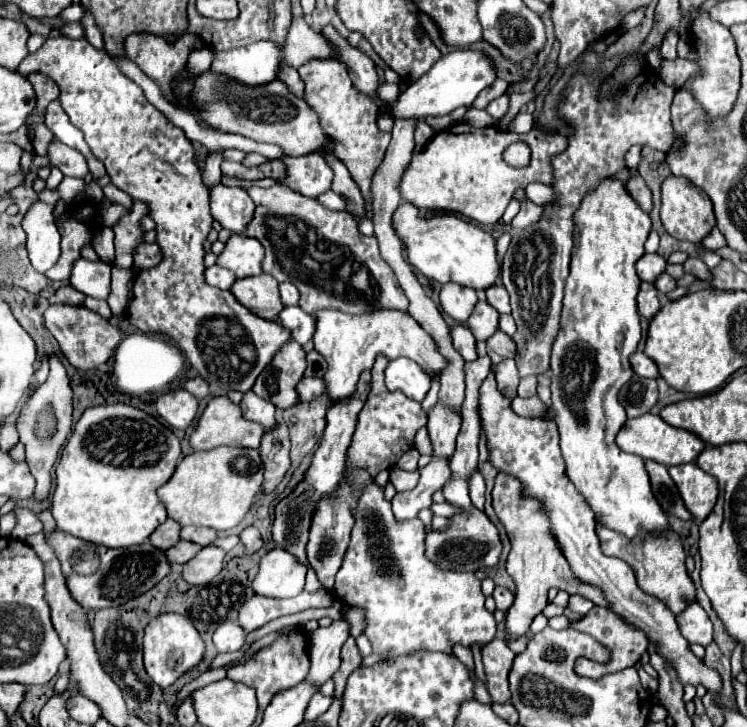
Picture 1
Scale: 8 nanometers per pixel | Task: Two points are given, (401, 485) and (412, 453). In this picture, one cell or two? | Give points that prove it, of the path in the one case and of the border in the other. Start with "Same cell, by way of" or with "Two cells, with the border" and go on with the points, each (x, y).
Two cells, with the border (396, 466), (399, 467), (399, 469), (402, 469), (403, 471), (412, 472), (419, 470)

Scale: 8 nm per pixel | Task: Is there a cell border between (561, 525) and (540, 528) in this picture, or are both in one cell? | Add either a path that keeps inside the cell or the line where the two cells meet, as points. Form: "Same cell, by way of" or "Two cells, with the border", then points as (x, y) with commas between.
Two cells, with the border (524, 493), (541, 501), (541, 506), (544, 506), (545, 512), (548, 514), (552, 531), (557, 536), (557, 542), (560, 544), (561, 550), (570, 564)

